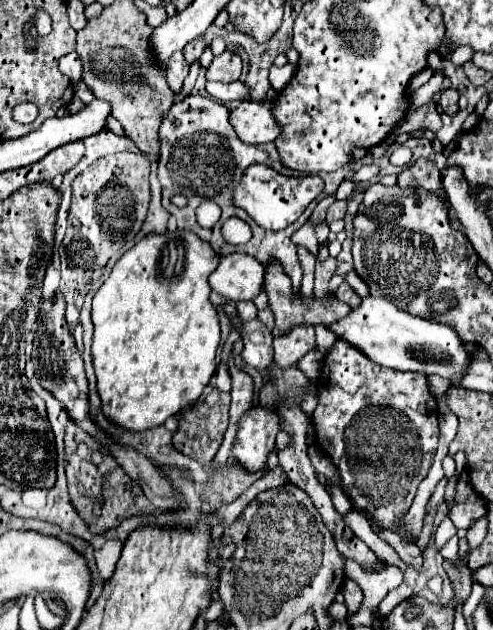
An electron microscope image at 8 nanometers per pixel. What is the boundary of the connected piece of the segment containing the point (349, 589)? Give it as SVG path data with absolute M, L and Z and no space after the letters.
M346 579L344 585L342 585L342 593L344 593L344 597L346 597L348 613L354 613L354 611L360 607L360 603L362 603L362 589L358 587L356 581Z

